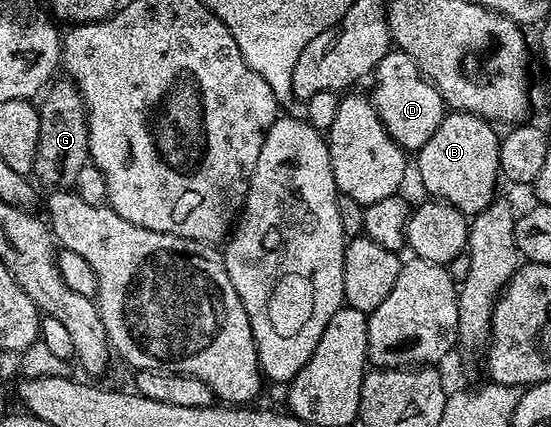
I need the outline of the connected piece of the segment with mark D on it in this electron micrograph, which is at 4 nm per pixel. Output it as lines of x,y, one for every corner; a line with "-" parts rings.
391,51
380,59
372,74
373,81
374,90
369,90
368,96
388,135
392,135
395,143
404,150
417,151
424,147
448,112
440,91
436,91
436,87
422,76
416,63
401,51

